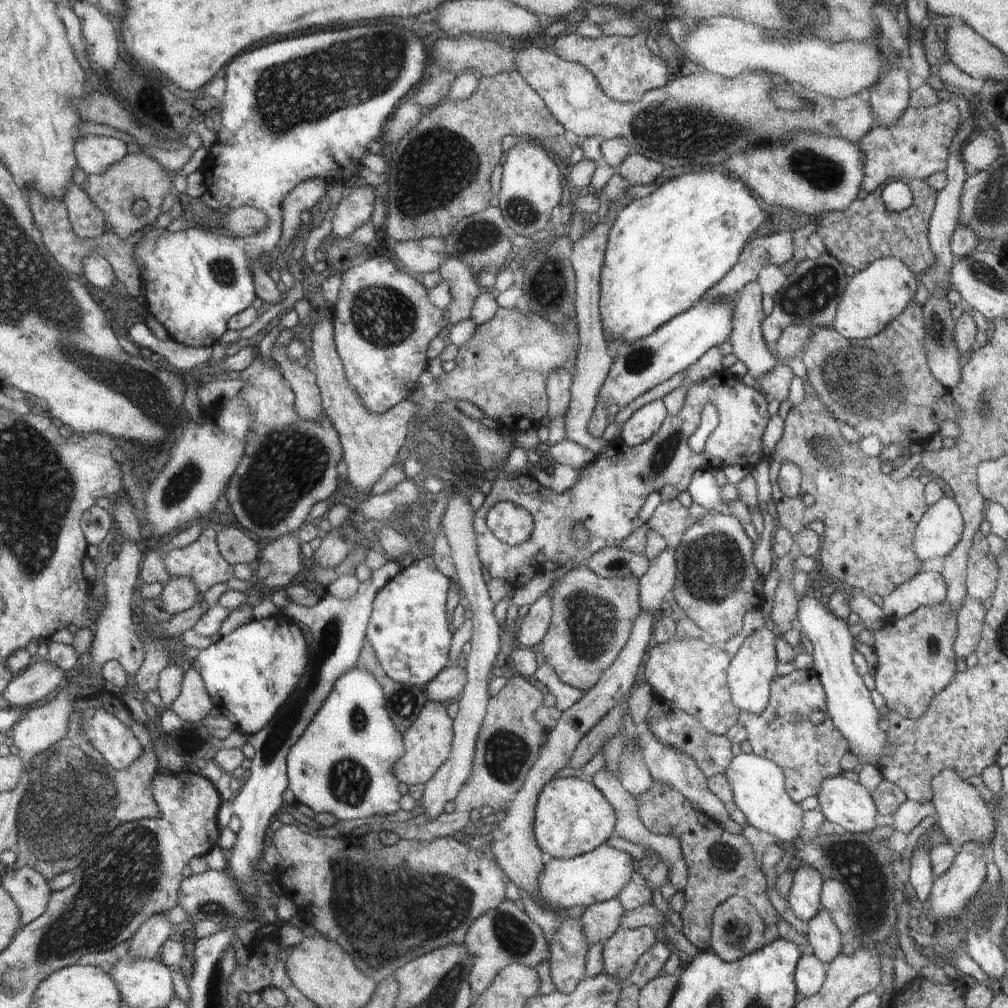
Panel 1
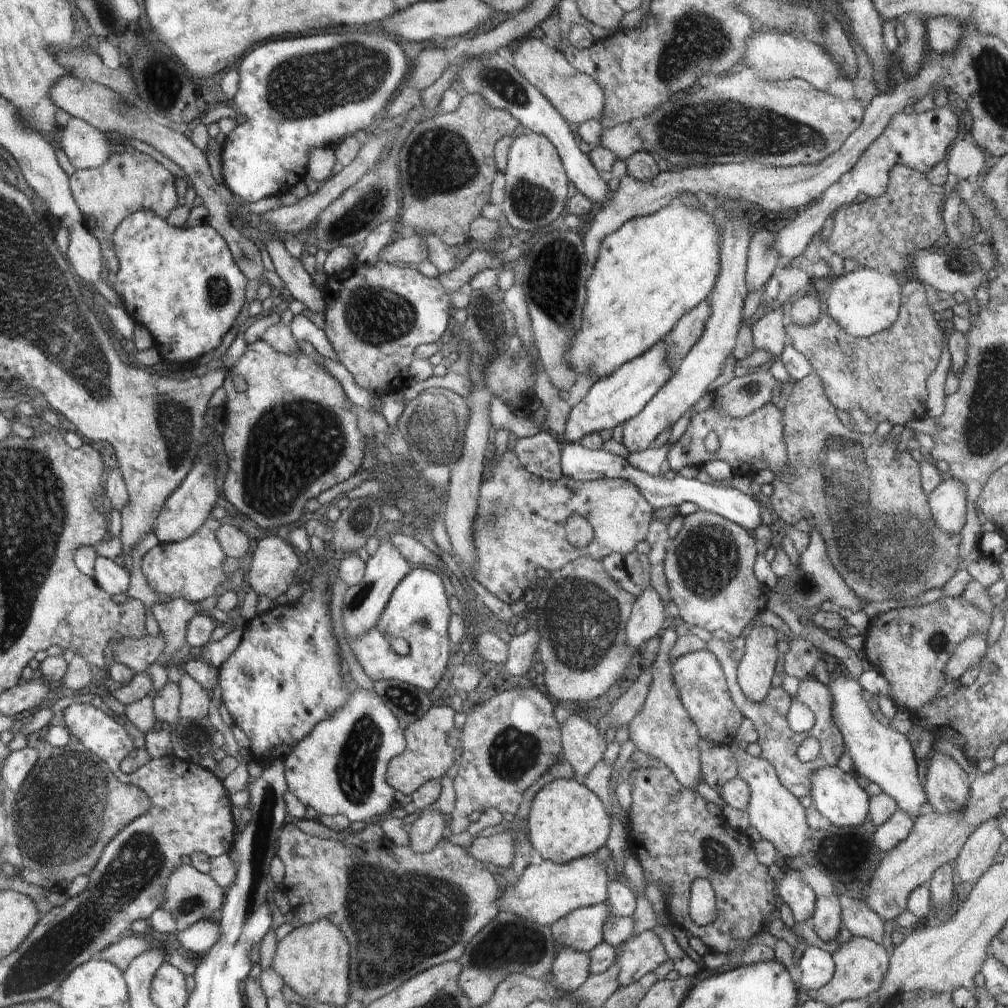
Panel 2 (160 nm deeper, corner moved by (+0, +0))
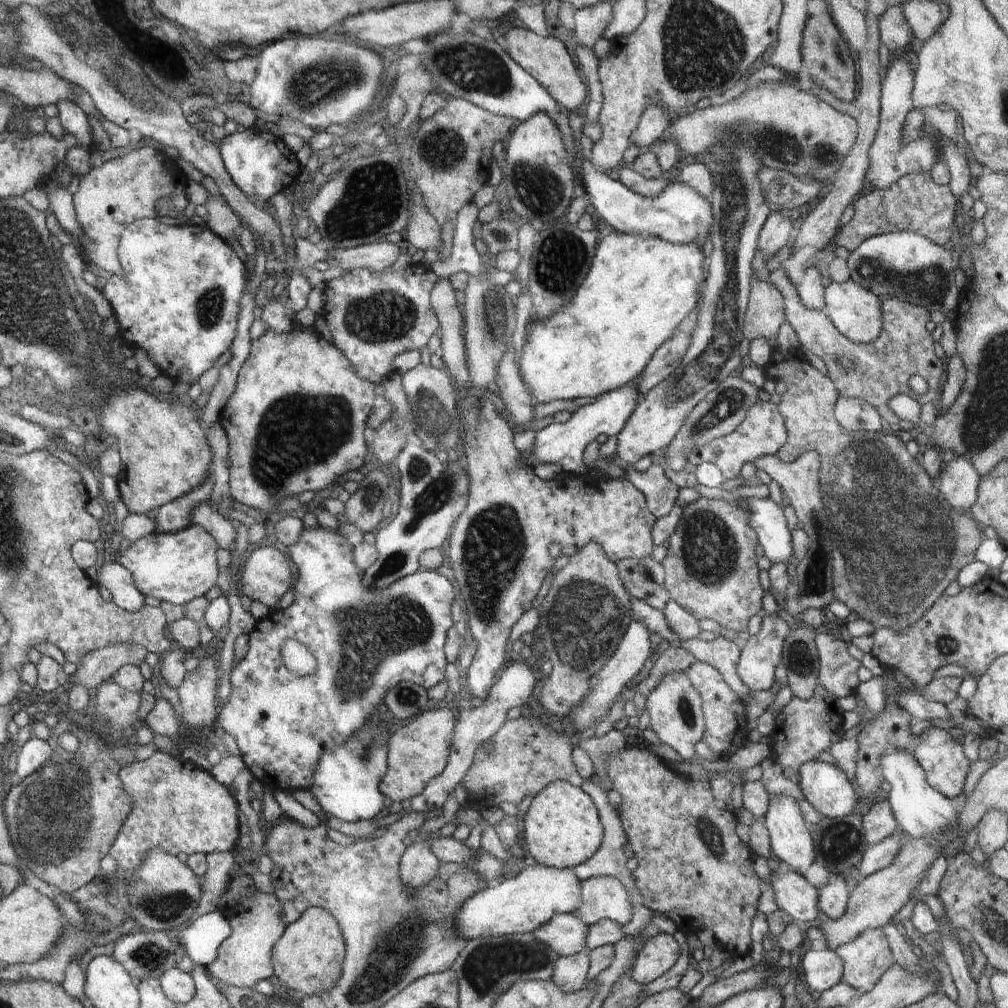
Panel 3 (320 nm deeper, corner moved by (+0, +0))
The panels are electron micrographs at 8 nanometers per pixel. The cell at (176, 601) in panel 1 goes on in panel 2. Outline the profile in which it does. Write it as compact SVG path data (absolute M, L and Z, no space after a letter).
M171 598L166 602L155 603L153 614L166 638L166 656L176 656L184 646L188 624L200 613L199 606L184 598Z

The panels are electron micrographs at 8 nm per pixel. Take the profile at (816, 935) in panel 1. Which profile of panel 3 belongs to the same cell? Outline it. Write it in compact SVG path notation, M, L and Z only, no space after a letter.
M840 874L829 876L828 884L817 888L819 896L819 910L827 916L827 919L838 920L844 915L849 900L846 882Z

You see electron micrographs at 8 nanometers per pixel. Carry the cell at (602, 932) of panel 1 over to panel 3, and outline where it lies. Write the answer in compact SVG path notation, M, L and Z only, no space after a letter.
M555 914L543 926L534 930L534 938L548 948L552 948L558 957L568 957L586 949L586 934L589 927L576 914Z

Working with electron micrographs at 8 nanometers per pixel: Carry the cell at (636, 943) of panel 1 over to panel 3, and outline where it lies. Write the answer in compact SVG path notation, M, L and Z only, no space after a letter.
M660 933L648 938L633 960L632 978L641 985L653 982L666 974L679 957L680 948L672 936Z

